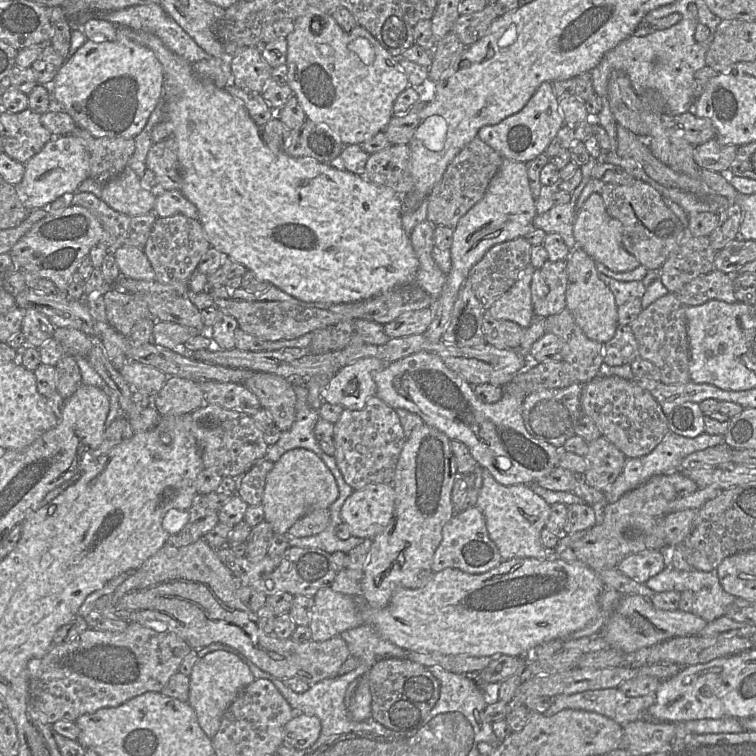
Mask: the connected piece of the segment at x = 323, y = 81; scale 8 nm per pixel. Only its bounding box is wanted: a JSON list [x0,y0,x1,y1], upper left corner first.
[287,8,410,145]

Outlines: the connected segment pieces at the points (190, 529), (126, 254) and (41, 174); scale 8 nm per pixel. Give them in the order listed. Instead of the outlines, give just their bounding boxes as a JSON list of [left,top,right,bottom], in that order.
[[166,501,219,547],[110,246,156,281],[16,135,90,211]]

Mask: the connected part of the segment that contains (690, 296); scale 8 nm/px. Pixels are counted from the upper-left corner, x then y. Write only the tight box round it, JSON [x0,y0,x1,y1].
[676,270,738,306]

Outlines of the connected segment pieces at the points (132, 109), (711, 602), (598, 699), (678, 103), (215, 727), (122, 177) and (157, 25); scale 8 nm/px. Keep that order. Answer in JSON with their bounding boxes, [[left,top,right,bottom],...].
[[49,40,164,139],[646,564,737,623],[545,687,656,726],[590,3,722,117],[188,650,255,739],[101,165,157,216],[99,4,212,64]]

